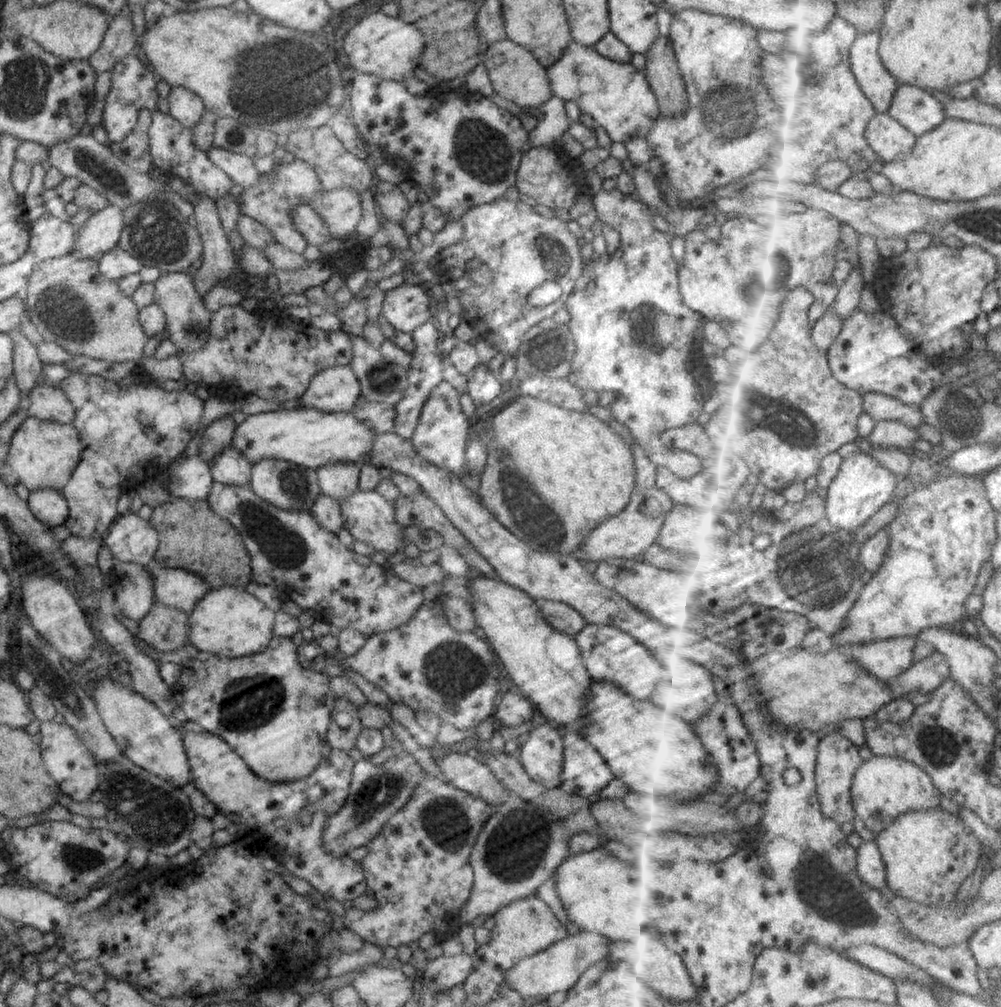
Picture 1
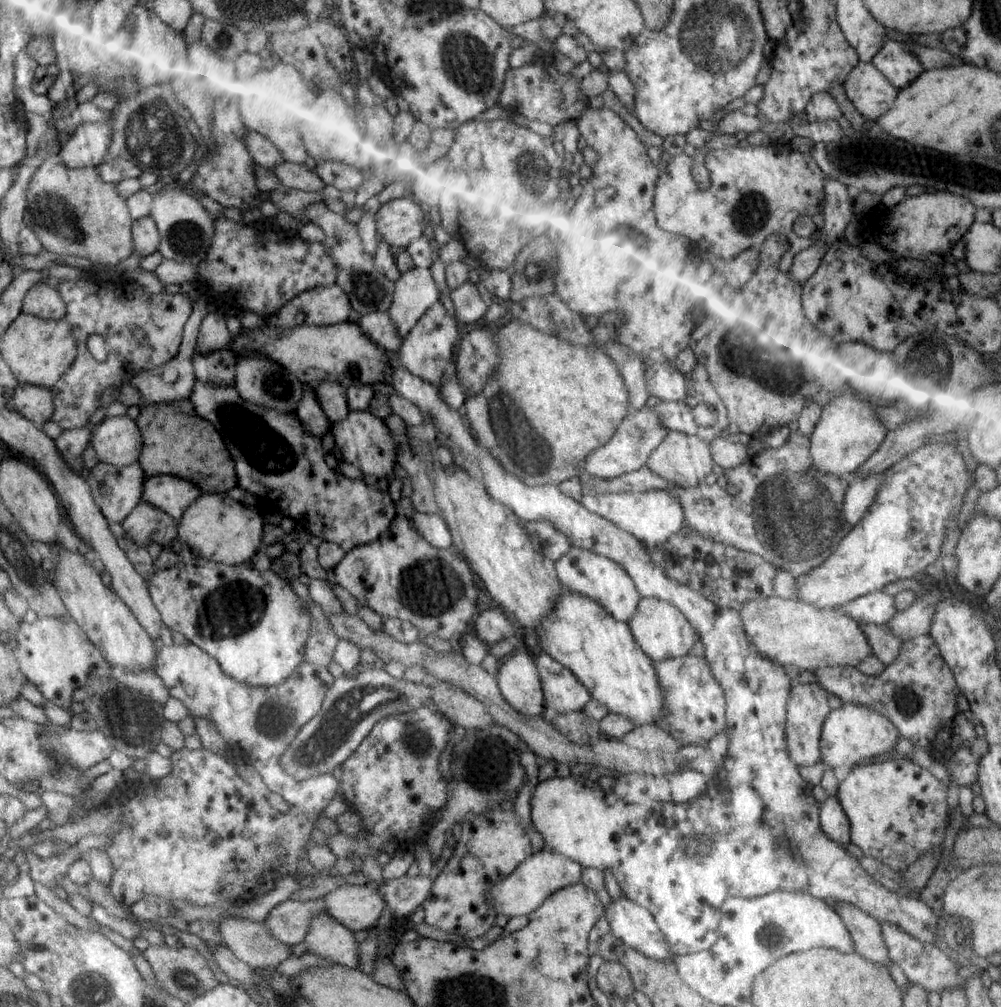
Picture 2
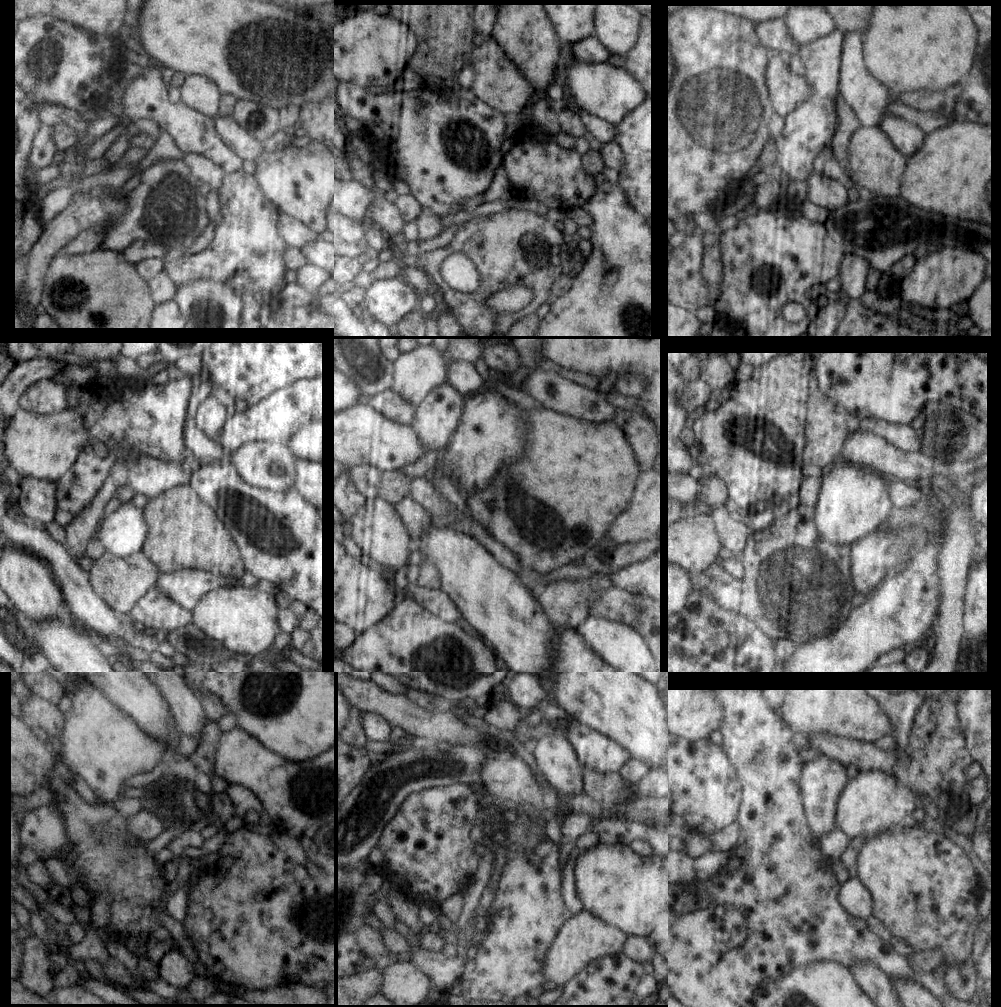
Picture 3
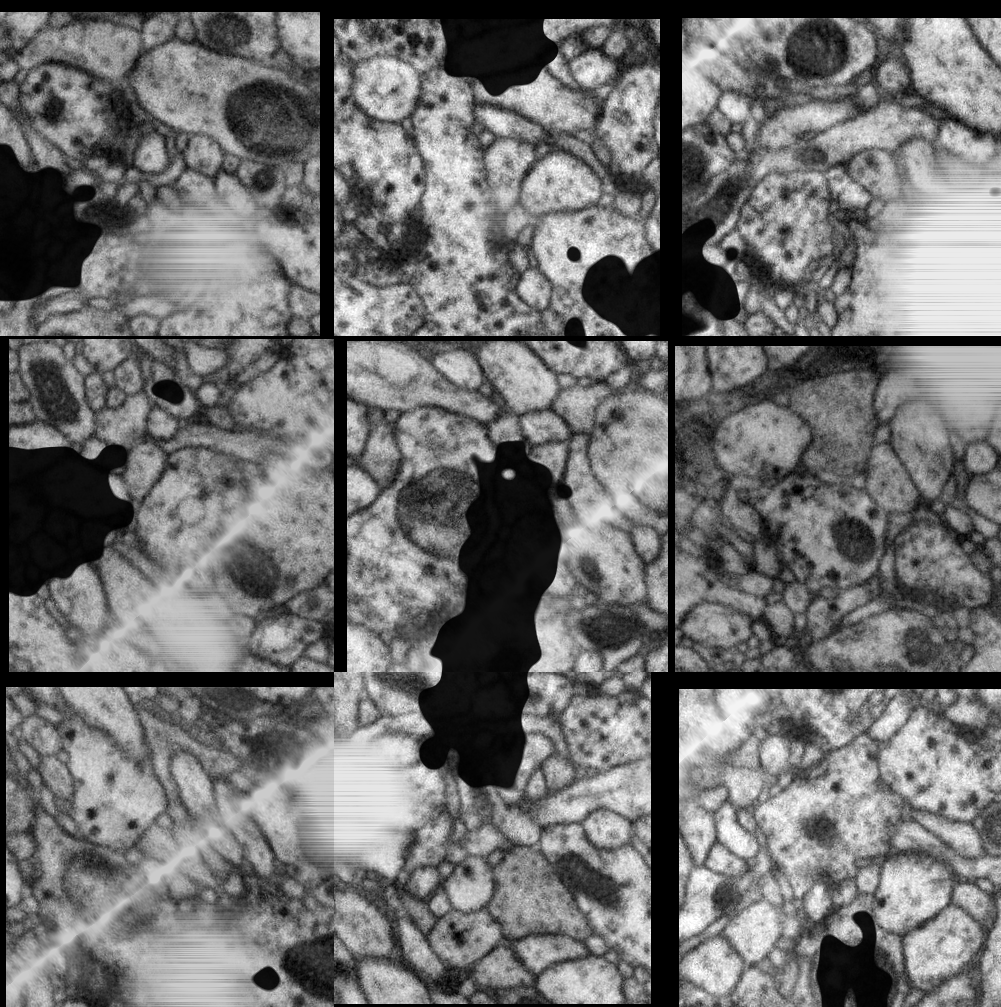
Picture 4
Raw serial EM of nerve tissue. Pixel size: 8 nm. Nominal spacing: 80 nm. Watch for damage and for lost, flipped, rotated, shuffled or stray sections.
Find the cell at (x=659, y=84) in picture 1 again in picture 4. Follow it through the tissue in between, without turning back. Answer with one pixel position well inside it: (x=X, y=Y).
(x=382, y=458)

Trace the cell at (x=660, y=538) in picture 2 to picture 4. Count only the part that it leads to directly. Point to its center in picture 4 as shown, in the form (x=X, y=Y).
(x=715, y=966)

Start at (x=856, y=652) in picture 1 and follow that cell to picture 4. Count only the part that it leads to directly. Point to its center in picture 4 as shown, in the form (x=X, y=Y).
(x=592, y=69)

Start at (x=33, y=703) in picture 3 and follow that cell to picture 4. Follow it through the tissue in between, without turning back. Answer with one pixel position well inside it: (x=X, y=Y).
(x=58, y=776)

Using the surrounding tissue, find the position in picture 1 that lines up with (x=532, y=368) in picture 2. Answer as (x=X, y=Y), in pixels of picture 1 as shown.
(x=544, y=447)

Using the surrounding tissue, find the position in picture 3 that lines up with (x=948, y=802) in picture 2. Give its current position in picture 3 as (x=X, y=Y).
(x=969, y=871)

